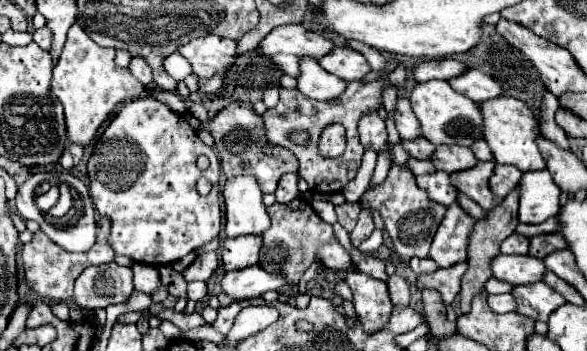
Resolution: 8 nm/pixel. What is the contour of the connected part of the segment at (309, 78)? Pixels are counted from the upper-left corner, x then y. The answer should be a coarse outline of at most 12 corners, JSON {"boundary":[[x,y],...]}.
{"boundary":[[300,58],[296,88],[314,100],[334,100],[346,82],[314,58]]}

